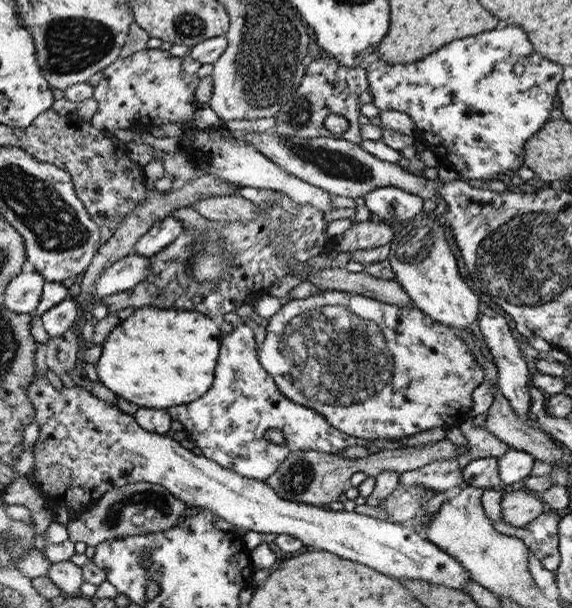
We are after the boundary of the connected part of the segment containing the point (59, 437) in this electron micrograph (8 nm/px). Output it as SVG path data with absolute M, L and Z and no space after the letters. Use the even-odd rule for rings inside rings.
M34 371L34 377L26 388L26 395L34 408L33 421L39 425L39 436L31 447L33 465L27 476L52 514L63 506L73 520L95 504L97 499L111 488L146 482L150 485L161 485L169 495L181 502L189 506L209 509L216 517L245 531L286 534L296 538L305 546L313 546L319 551L327 551L342 559L363 564L398 581L422 580L463 591L464 584L472 580L469 571L465 570L455 557L420 537L411 527L393 523L391 520L381 521L354 511L333 511L322 506L283 500L273 493L264 481L239 476L236 472L215 464L203 455L194 455L191 450L181 447L177 441L171 439L170 435L147 432L134 421L132 415L123 413L113 404L99 400L77 385L71 389L63 386L62 391L57 391L46 378L37 377Z

